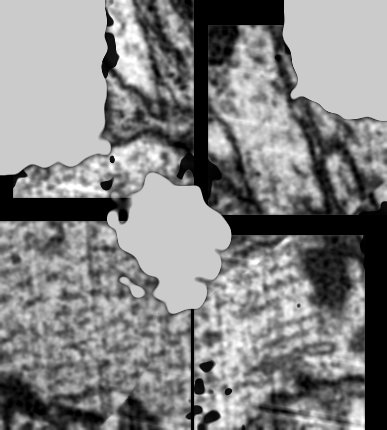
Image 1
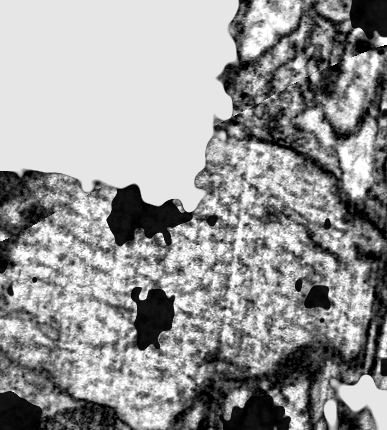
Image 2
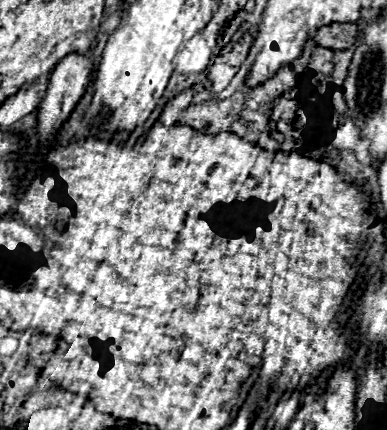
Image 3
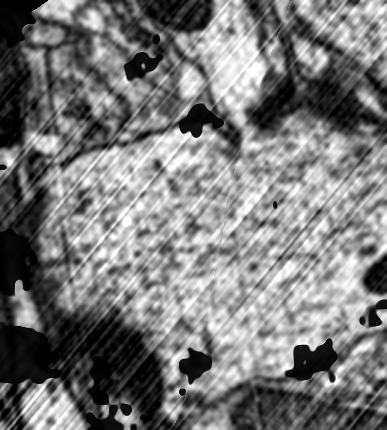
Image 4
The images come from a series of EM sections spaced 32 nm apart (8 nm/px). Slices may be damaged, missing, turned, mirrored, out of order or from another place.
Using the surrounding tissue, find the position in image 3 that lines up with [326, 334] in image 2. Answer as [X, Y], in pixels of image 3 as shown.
[367, 349]

